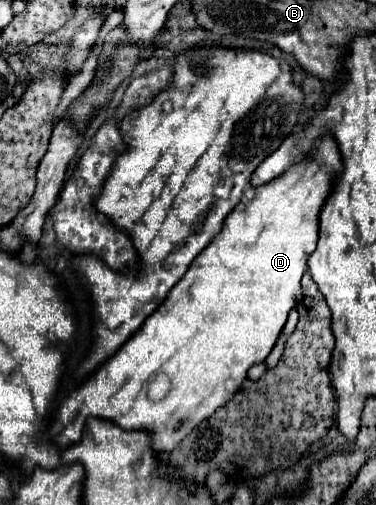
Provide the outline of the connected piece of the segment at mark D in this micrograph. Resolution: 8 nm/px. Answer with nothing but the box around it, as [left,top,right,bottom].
[50,135,342,455]

